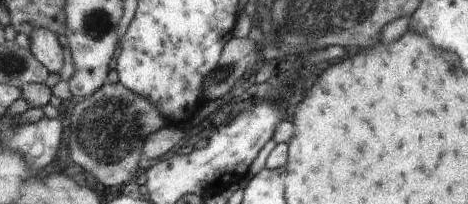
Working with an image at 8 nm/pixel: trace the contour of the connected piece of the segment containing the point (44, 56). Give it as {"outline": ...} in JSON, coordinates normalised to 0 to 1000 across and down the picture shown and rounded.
{"outline":[[[83,132],[62,172],[66,265],[105,353],[126,358],[137,319],[137,240],[124,206],[124,172],[96,132]]]}

